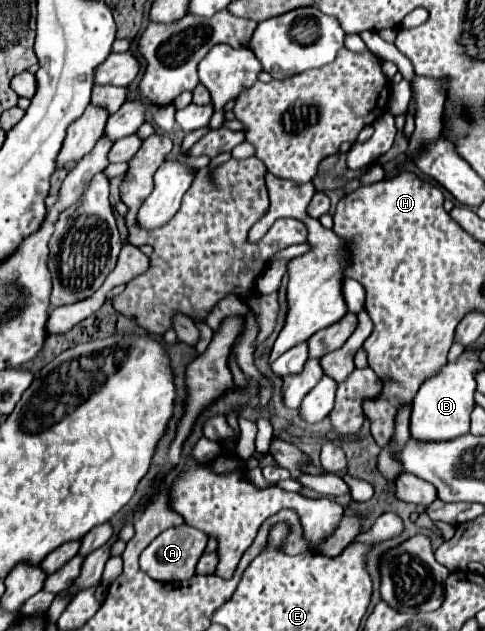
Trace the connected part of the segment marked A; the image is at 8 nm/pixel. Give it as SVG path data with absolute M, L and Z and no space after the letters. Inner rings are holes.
M179 525L173 529L163 531L155 541L151 541L151 545L141 553L141 569L157 581L183 581L183 579L191 579L191 575L195 575L195 565L199 561L199 557L203 555L203 549L207 545L207 535L201 533L195 527L189 525Z

